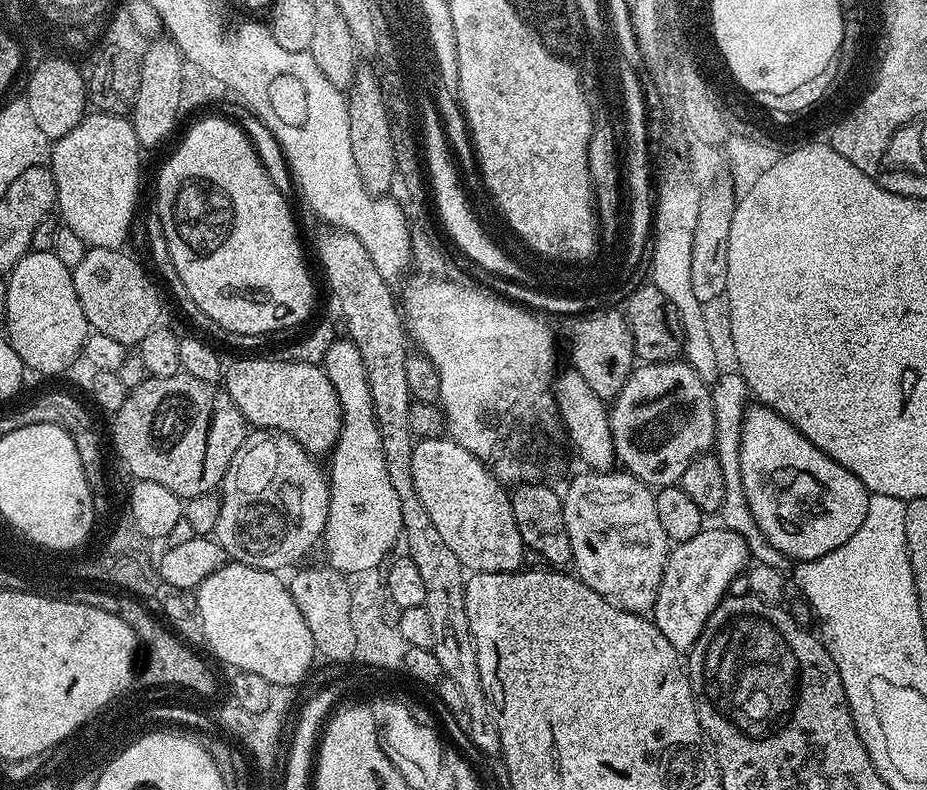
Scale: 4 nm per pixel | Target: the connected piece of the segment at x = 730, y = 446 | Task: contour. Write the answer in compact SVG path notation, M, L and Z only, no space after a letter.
M721 371L718 379L711 383L711 405L714 406L715 418L715 442L713 444L714 455L719 458L719 465L722 466L722 476L725 479L725 497L723 506L718 513L721 525L731 532L738 534L747 544L751 559L762 564L766 568L789 573L792 568L792 561L780 550L775 550L770 545L769 539L762 534L758 524L754 522L754 516L750 513L749 503L746 502L745 490L742 489L741 476L741 422L744 420L744 411L748 407L750 393L748 384L740 375L739 371Z

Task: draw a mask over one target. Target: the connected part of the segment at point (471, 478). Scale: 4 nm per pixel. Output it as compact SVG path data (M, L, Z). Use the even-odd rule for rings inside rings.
M451 438L438 440L416 440L413 446L414 490L422 500L422 506L430 514L435 528L442 534L443 541L450 546L469 573L473 572L519 572L526 557L522 534L518 534L518 522L514 522L511 495L470 450L458 446Z

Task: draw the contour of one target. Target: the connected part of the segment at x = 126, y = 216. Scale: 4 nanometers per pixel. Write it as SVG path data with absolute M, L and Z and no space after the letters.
M96 110L84 115L70 134L51 145L50 169L56 183L55 207L60 210L59 219L63 227L74 230L89 248L120 248L127 238L136 212L136 199L140 196L140 155L142 149L131 119L115 112Z

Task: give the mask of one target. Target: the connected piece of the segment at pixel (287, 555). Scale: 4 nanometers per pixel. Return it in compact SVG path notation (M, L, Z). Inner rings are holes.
M261 428L245 435L218 489L222 514L218 514L214 538L224 547L225 557L238 564L279 573L280 568L299 565L303 561L300 559L321 543L328 521L328 478L325 469L316 464L317 457L311 456L290 434Z

